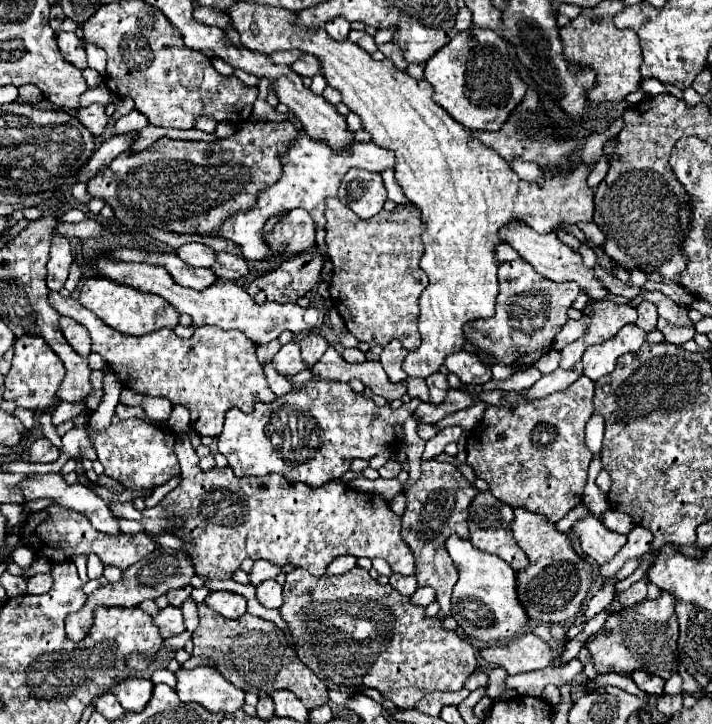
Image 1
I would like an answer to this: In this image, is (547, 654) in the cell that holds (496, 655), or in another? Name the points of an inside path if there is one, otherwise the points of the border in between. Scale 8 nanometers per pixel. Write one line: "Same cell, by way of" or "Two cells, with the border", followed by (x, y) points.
Same cell, by way of (522, 659)

